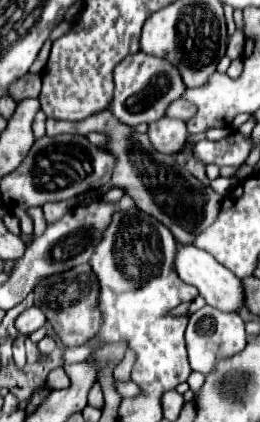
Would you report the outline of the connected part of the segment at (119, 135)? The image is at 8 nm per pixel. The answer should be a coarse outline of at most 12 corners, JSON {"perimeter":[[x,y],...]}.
{"perimeter":[[108,108],[48,136],[106,134],[112,188],[194,244],[222,196]]}

